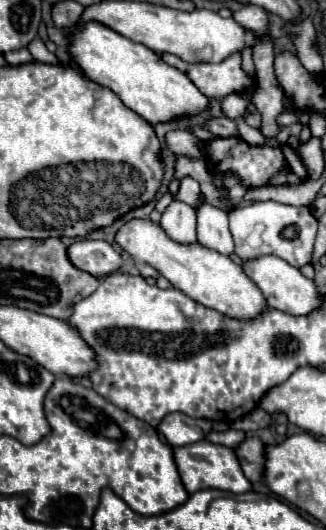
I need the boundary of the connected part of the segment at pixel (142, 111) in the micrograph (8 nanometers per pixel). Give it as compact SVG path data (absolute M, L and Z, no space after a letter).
M76 22L64 28L68 54L92 82L110 88L132 112L146 122L164 122L182 114L198 114L206 108L206 96L186 74L168 66L156 52L136 44L100 22Z

